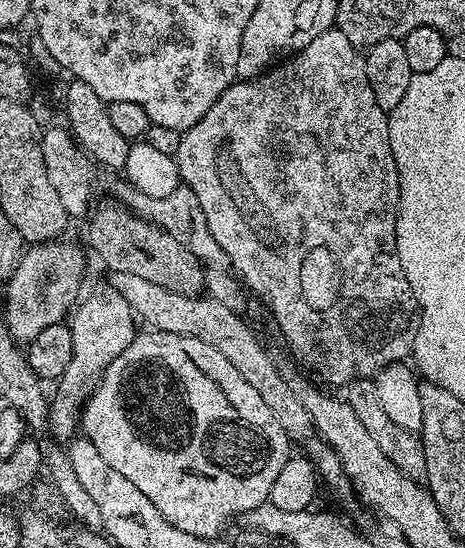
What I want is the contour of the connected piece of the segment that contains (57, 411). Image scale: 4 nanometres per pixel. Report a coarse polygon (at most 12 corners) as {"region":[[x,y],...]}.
{"region":[[104,284],[70,318],[74,356],[47,425],[77,433],[101,374],[138,333],[130,304]]}

